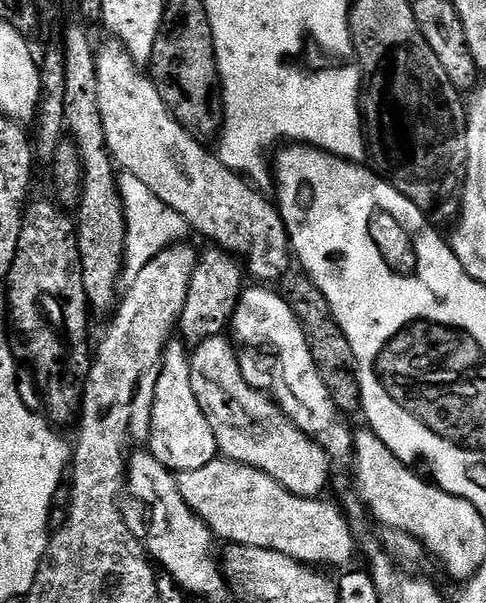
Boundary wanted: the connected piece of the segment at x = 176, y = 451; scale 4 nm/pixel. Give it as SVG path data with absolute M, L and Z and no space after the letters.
M180 340L169 341L160 361L158 388L154 388L150 453L173 472L202 468L218 457L214 432L194 396L194 384L190 384L191 363L189 348Z

